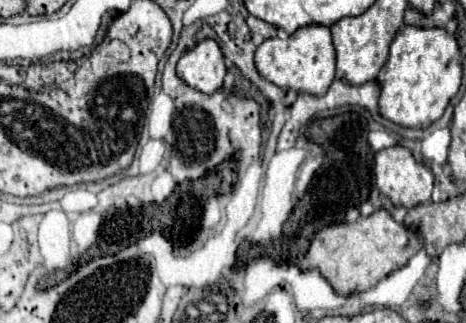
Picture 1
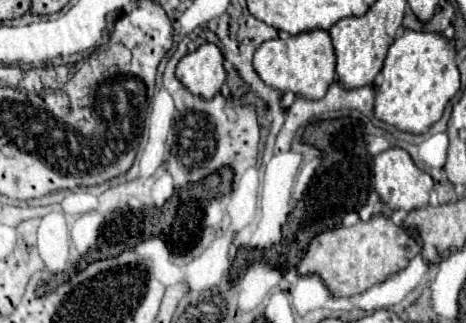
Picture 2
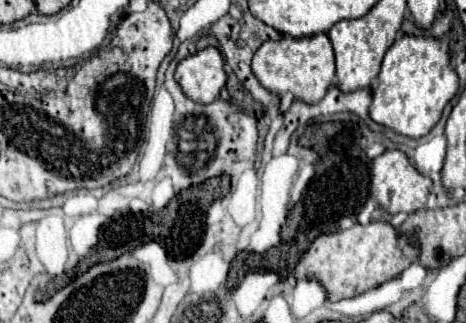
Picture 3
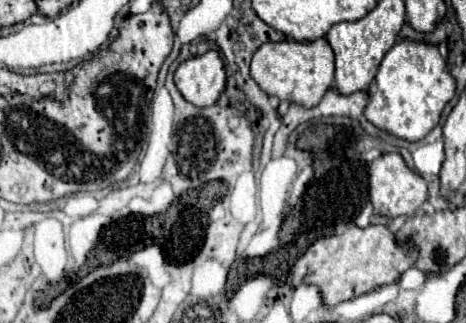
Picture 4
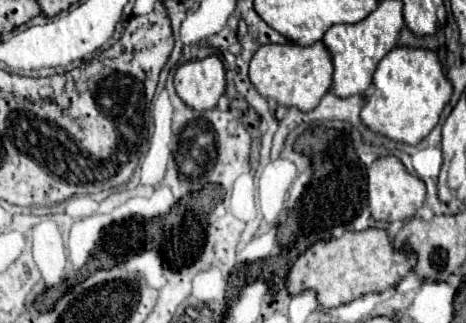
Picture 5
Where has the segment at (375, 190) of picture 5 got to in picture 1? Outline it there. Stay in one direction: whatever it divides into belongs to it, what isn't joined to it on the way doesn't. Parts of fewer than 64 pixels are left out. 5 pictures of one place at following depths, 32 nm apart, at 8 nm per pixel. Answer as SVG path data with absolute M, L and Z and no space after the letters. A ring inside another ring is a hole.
M392 146L386 150L380 150L374 156L374 174L376 174L376 188L394 204L404 208L414 208L418 204L430 202L430 192L434 184L434 174L424 168L424 164L418 164L412 152L404 146Z

